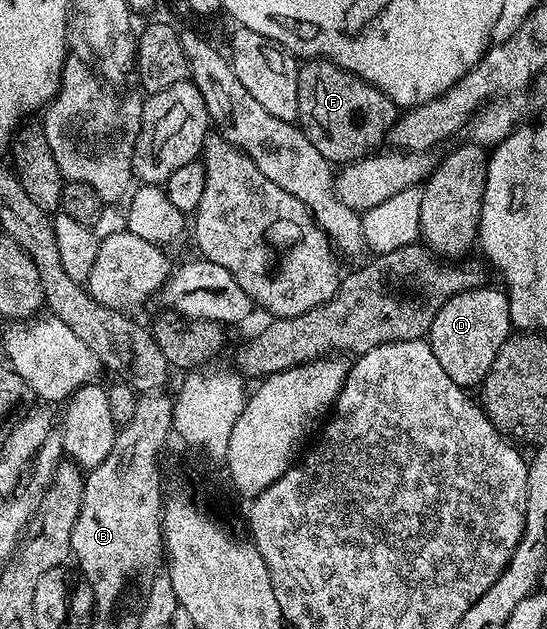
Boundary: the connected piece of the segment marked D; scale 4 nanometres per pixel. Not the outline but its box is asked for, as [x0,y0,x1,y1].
[429,288,513,387]

